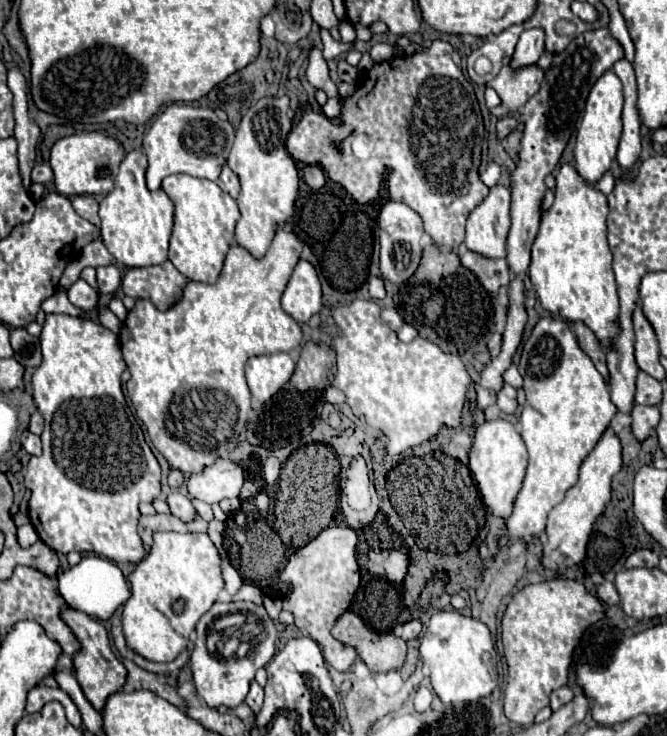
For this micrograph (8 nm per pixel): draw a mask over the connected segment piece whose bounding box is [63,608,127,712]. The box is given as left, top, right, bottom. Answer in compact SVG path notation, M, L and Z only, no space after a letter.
M71 608L63 610L63 620L73 628L77 640L81 642L81 652L75 656L75 668L77 668L75 678L77 678L79 686L83 688L83 694L91 702L91 706L97 712L103 712L107 698L111 694L123 690L125 680L127 680L127 668L111 652L107 632L97 620L93 620L91 616L87 616L87 614L79 612L79 610L71 610Z

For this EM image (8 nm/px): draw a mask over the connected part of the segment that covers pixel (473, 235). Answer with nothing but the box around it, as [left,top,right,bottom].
[465,184,511,258]

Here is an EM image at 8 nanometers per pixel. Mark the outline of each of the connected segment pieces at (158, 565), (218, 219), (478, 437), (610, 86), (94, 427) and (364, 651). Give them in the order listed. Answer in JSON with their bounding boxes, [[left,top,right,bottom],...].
[[123,532,225,662],[161,174,239,284],[469,420,527,520],[575,72,623,182],[25,314,161,564],[333,612,407,672]]

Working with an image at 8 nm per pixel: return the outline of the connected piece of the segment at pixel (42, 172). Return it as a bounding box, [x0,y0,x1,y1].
[31,162,53,184]

